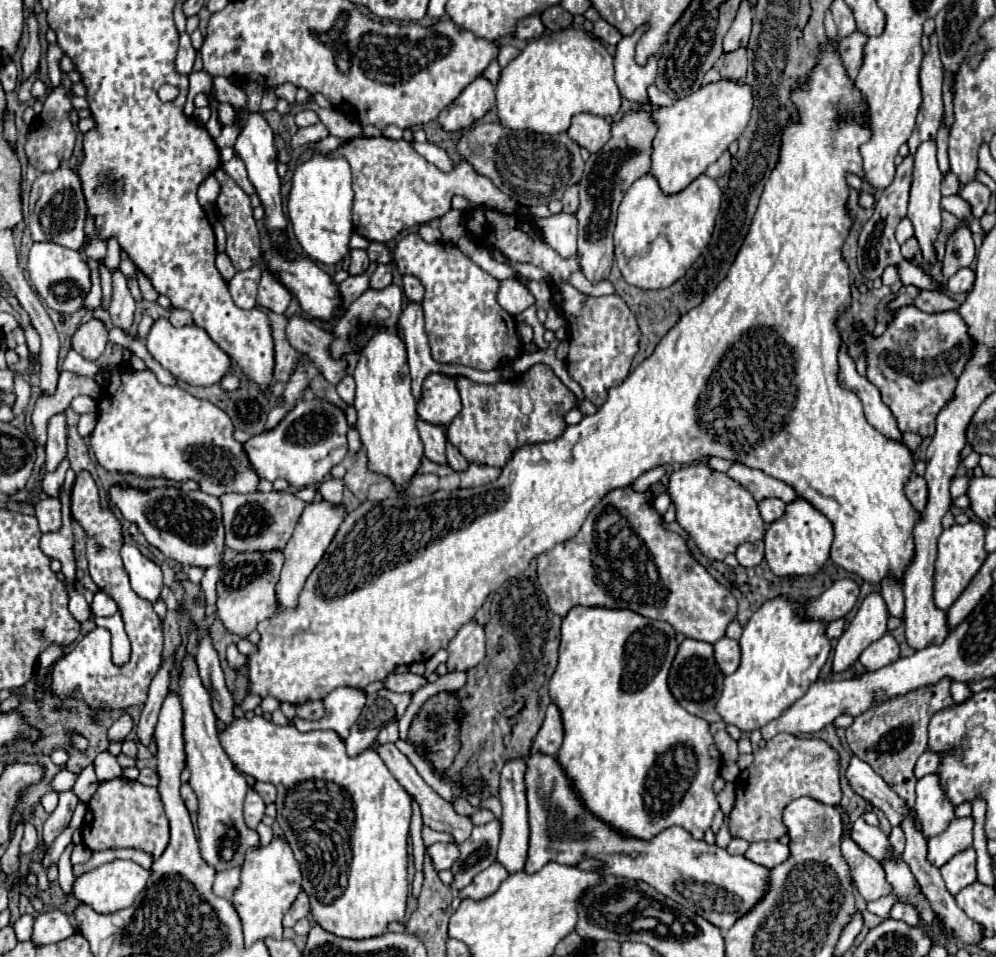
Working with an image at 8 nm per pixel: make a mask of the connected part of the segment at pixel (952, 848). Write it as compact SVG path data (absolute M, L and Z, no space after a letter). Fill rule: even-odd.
M972 817L954 819L946 831L928 839L928 861L942 867L956 853L972 847Z

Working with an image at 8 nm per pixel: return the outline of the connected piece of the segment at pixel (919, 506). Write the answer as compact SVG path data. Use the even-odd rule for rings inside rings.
M912 475L908 485L904 487L904 493L910 501L910 505L916 511L922 511L926 507L926 497L928 497L928 489L926 489L926 481L920 475Z

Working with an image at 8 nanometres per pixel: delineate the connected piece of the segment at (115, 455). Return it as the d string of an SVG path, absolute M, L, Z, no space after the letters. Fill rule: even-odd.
M106 365L106 373L108 373L106 395L102 395L102 403L98 401L98 423L96 423L94 433L90 435L90 449L94 451L98 463L104 469L118 471L118 473L132 473L132 475L138 475L144 479L162 477L162 479L170 479L176 483L192 479L198 483L200 491L214 495L214 497L220 497L224 493L254 493L254 491L258 491L260 477L252 469L248 455L244 453L244 445L234 439L234 425L222 409L218 409L210 401L192 397L178 385L162 385L150 369L134 371L134 369L122 367L122 371L120 371L120 365ZM190 447L192 449L196 449L196 447L222 449L224 455L232 457L232 465L226 471L232 475L226 475L226 481L218 481L212 473L198 469L188 457Z

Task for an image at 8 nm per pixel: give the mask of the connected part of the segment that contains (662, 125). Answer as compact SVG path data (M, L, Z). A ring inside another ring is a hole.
M718 81L700 87L696 93L676 101L670 107L654 109L652 121L656 123L658 131L652 141L650 173L658 179L662 193L680 193L728 149L728 145L746 129L752 103L752 87L734 81Z

